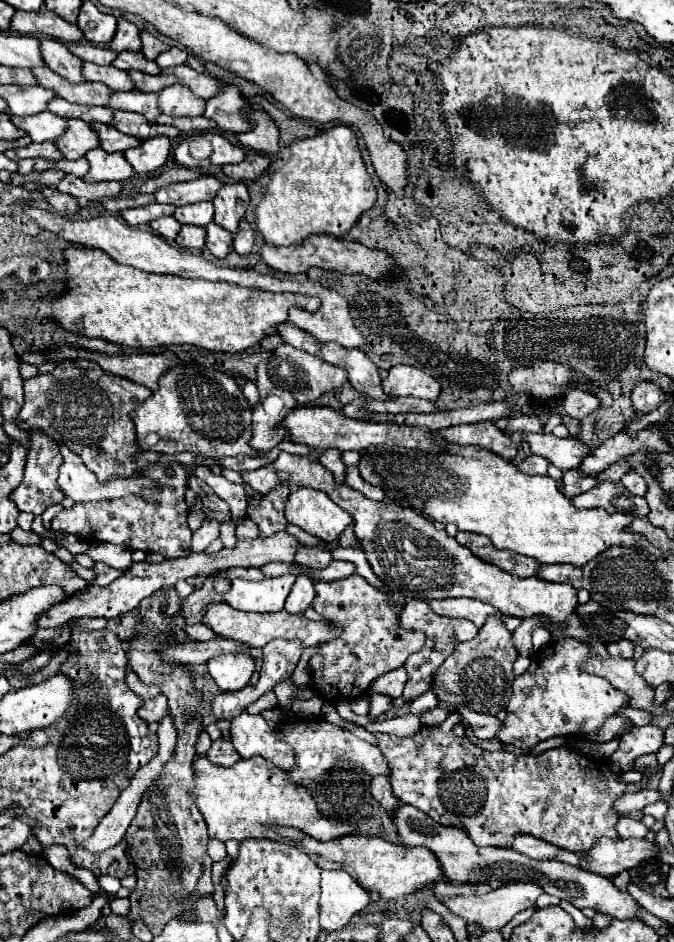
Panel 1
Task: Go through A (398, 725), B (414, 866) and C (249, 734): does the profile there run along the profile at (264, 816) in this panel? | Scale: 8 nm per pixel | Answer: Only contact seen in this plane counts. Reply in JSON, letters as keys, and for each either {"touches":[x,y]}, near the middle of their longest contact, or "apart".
{"A":"apart","B":{"touches":[329,839]},"C":{"touches":[266,760]}}

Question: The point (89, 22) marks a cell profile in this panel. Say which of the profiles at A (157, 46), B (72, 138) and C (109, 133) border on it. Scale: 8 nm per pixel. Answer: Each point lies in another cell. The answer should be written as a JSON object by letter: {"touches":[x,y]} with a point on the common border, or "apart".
{"A":"apart","B":"apart","C":"apart"}

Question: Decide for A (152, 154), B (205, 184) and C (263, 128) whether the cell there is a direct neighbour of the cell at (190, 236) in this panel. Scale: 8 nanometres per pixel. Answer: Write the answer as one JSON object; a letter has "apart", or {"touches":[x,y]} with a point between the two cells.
{"A":"apart","B":"apart","C":"apart"}

